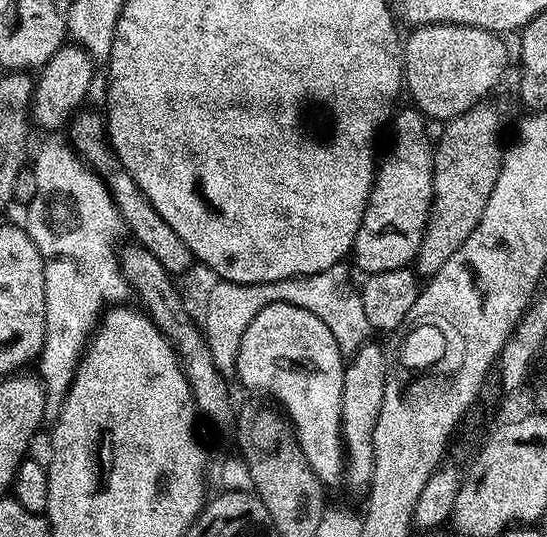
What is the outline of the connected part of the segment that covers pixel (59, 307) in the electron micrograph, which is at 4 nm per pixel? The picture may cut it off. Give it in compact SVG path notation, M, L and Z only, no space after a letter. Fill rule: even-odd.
M53 133L45 138L49 139L42 141L41 148L38 151L36 148L31 159L31 170L35 173L35 197L24 208L23 226L45 259L45 349L39 356L39 378L45 387L45 417L52 421L59 417L69 387L77 376L77 364L103 312L110 305L124 304L131 292L129 282L121 271L118 251L121 234L124 236L127 228L109 186L84 163L64 134Z

